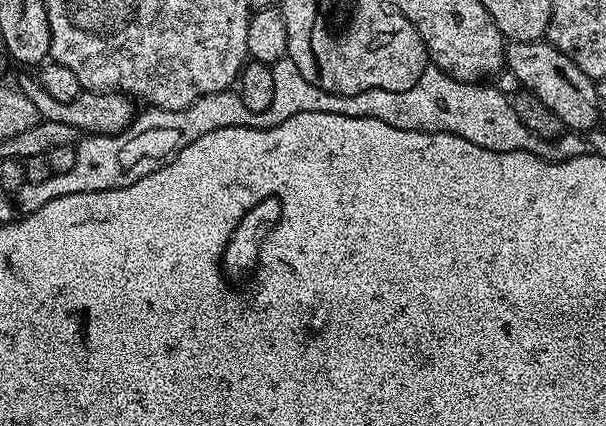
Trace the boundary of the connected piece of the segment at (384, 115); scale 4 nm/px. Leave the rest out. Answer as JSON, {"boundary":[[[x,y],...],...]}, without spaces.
{"boundary":[[[289,57],[273,64],[272,81],[276,90],[272,96],[272,105],[263,111],[253,111],[240,101],[237,90],[208,93],[192,105],[179,111],[165,111],[159,107],[146,109],[135,114],[129,127],[125,127],[118,135],[86,135],[79,138],[74,152],[76,162],[68,173],[51,174],[46,181],[36,184],[25,183],[16,192],[19,212],[31,215],[48,201],[56,201],[56,197],[64,197],[72,193],[96,193],[107,191],[110,187],[127,187],[140,177],[160,169],[180,153],[180,149],[188,149],[192,141],[204,137],[204,133],[212,133],[216,129],[232,129],[233,127],[275,127],[288,117],[296,117],[296,113],[336,113],[348,117],[368,117],[376,121],[384,121],[384,125],[392,125],[396,129],[409,131],[443,131],[456,137],[464,137],[464,141],[472,141],[472,145],[480,145],[493,151],[527,151],[548,159],[551,163],[564,161],[572,157],[587,154],[588,147],[581,134],[563,133],[558,139],[541,139],[536,137],[524,125],[520,125],[520,117],[516,117],[516,109],[508,95],[494,85],[483,85],[481,82],[465,83],[445,75],[439,67],[428,65],[424,73],[420,73],[420,81],[412,85],[412,89],[389,91],[388,89],[368,89],[355,95],[333,95],[321,91],[316,85],[309,83],[296,69]]]}

